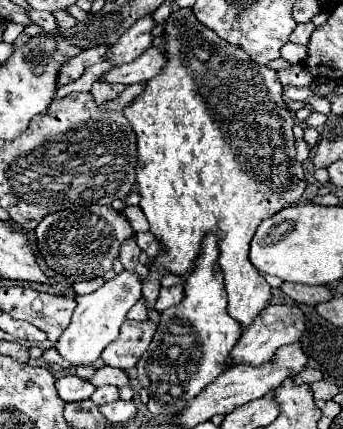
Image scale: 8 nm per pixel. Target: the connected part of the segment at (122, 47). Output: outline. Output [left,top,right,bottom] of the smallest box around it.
[105,16,155,66]

